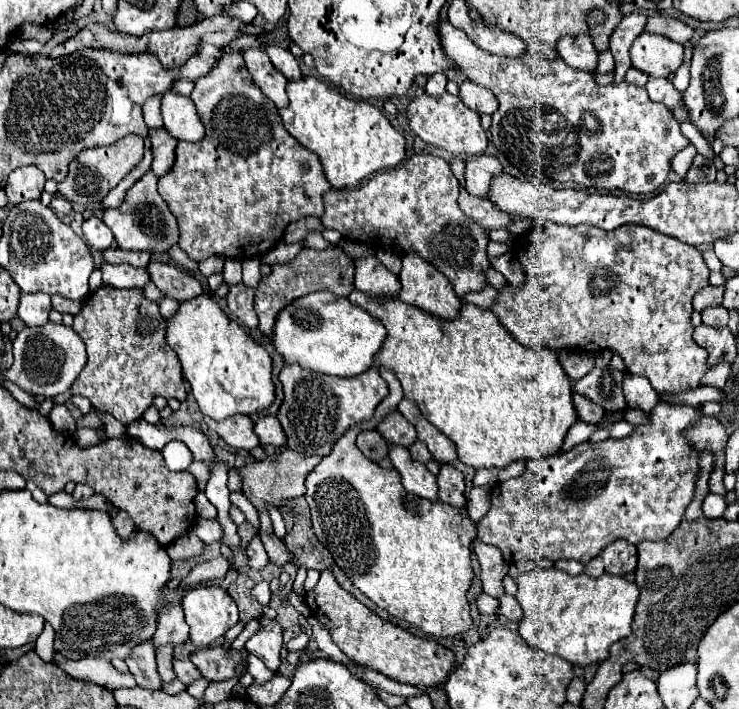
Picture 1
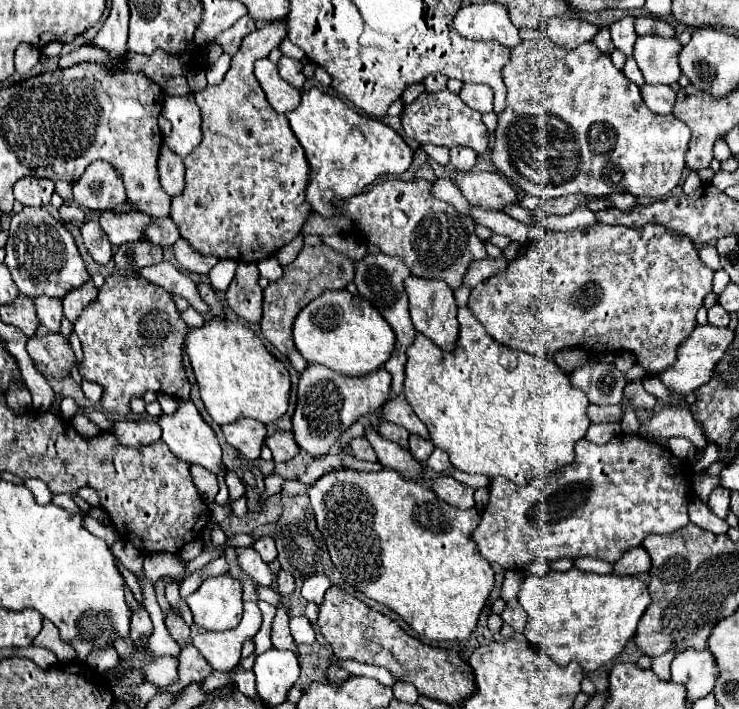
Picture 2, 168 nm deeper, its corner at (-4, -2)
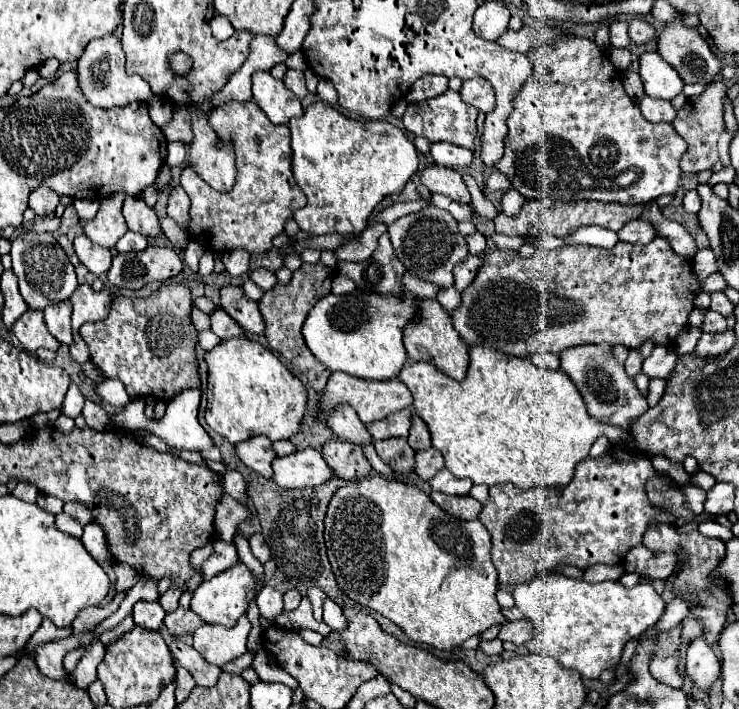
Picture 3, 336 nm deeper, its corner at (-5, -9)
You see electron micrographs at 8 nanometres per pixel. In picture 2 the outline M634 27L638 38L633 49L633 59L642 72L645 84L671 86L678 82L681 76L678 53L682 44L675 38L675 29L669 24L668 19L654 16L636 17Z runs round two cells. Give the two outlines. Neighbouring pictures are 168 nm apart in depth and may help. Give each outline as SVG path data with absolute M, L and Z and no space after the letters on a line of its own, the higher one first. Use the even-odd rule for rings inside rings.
M654 16L636 17L634 27L638 36L675 37L675 29L669 24L668 19Z
M646 35L636 38L633 59L642 72L645 84L671 86L679 81L680 48L682 44L675 37Z

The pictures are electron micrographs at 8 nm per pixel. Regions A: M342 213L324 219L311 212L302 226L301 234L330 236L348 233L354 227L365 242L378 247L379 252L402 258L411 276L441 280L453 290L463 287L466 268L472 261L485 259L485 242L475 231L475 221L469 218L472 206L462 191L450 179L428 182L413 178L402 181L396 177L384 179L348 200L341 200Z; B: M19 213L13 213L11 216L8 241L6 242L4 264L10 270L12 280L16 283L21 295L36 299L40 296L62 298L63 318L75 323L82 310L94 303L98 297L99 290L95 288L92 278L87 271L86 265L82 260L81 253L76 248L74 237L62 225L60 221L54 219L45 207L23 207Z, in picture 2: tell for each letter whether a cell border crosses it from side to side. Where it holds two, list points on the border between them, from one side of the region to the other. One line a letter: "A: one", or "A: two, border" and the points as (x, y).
A: two, border (433, 183), (430, 187), (430, 192), (436, 198), (451, 204), (467, 215)
B: two, border (90, 277), (83, 285), (73, 288), (63, 298)

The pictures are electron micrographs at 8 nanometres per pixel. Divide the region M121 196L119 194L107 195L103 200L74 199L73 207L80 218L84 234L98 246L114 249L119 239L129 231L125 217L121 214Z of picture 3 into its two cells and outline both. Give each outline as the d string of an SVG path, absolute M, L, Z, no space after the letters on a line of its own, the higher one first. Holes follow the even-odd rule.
M107 195L100 200L100 208L92 220L80 219L84 234L98 246L114 249L119 239L129 231L121 214L121 196Z
M74 199L72 204L80 219L92 220L100 208L100 201L89 199Z

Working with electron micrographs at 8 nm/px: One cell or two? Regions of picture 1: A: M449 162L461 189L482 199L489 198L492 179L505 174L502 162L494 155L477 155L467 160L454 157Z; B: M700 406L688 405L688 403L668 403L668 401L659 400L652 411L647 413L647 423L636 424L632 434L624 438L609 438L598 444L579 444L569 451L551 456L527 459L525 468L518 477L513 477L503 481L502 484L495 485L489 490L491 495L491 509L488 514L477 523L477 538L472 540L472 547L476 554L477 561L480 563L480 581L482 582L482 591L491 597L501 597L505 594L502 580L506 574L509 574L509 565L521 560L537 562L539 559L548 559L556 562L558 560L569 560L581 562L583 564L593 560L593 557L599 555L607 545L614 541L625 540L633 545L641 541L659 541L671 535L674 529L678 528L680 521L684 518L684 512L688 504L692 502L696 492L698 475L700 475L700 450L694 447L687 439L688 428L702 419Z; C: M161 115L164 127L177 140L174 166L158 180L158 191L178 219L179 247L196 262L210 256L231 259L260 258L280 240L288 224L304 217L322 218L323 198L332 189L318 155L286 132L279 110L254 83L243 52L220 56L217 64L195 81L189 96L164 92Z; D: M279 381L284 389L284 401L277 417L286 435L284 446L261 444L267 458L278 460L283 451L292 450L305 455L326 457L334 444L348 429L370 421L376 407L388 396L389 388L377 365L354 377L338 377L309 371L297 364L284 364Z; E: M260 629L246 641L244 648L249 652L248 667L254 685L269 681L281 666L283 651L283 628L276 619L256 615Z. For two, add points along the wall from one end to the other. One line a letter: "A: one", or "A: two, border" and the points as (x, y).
A: two, border (465, 160), (464, 174), (465, 188)
B: two, border (477, 538), (495, 546), (509, 564)
C: two, border (189, 96), (197, 116), (204, 127), (204, 135), (195, 142), (177, 140)
D: one
E: two, border (249, 653), (255, 654), (269, 669), (275, 672)

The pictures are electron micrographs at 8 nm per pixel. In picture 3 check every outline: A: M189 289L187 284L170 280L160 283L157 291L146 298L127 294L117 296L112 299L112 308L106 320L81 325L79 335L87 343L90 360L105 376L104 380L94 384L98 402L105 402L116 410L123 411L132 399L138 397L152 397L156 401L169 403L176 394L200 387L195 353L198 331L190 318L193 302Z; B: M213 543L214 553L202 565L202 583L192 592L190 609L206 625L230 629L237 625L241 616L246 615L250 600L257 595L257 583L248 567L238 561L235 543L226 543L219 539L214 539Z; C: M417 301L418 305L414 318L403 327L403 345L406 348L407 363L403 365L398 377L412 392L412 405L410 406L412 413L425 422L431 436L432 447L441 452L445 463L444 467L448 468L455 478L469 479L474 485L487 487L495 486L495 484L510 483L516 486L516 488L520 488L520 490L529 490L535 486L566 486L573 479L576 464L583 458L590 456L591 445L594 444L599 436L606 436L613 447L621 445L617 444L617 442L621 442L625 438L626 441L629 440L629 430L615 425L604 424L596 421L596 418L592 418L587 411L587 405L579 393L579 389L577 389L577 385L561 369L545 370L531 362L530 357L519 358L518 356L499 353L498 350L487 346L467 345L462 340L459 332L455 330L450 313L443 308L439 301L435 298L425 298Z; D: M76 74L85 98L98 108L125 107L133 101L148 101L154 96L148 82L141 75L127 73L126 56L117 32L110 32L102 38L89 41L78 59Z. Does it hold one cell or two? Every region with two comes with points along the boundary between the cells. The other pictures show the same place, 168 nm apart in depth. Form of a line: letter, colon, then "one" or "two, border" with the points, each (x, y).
A: two, border (105, 379), (117, 379), (131, 399)
B: two, border (238, 563), (220, 573), (202, 581)
C: two, border (468, 345), (468, 366), (465, 374), (459, 380), (454, 379), (427, 361), (407, 360)
D: one

